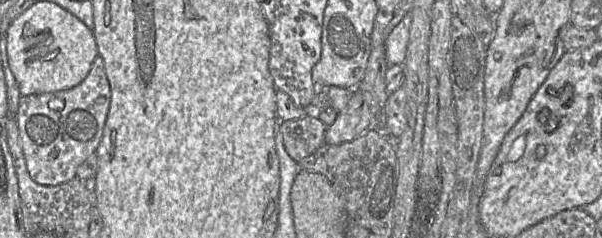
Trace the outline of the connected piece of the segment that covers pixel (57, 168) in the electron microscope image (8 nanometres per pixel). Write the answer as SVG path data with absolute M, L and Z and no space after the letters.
M100 56L96 57L88 75L77 86L20 97L16 121L26 168L36 184L56 186L76 177L77 168L95 154L102 139L110 99L110 85Z

